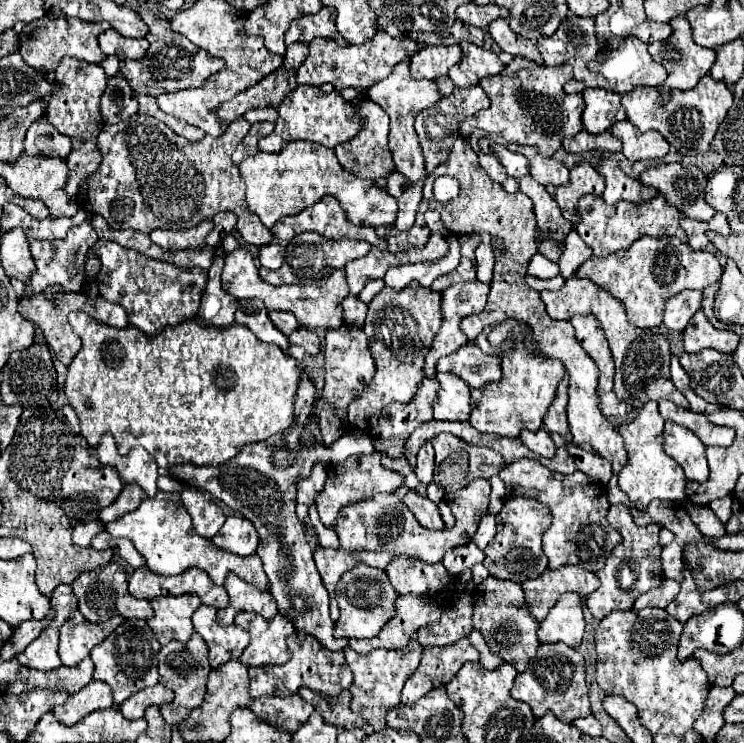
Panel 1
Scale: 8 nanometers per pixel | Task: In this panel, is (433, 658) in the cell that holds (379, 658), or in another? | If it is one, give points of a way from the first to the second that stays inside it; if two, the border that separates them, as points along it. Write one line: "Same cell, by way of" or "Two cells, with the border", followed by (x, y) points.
Two cells, with the border (401, 702), (401, 692), (406, 681), (413, 676), (416, 669), (421, 665), (423, 648)

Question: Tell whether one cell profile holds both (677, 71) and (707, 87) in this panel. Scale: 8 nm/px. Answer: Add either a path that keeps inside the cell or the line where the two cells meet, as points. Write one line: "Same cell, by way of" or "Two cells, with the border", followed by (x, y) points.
Two cells, with the border (658, 88), (659, 102), (661, 104), (666, 104), (667, 102), (670, 102), (673, 90), (688, 90), (694, 88), (702, 77), (705, 77), (709, 74)

